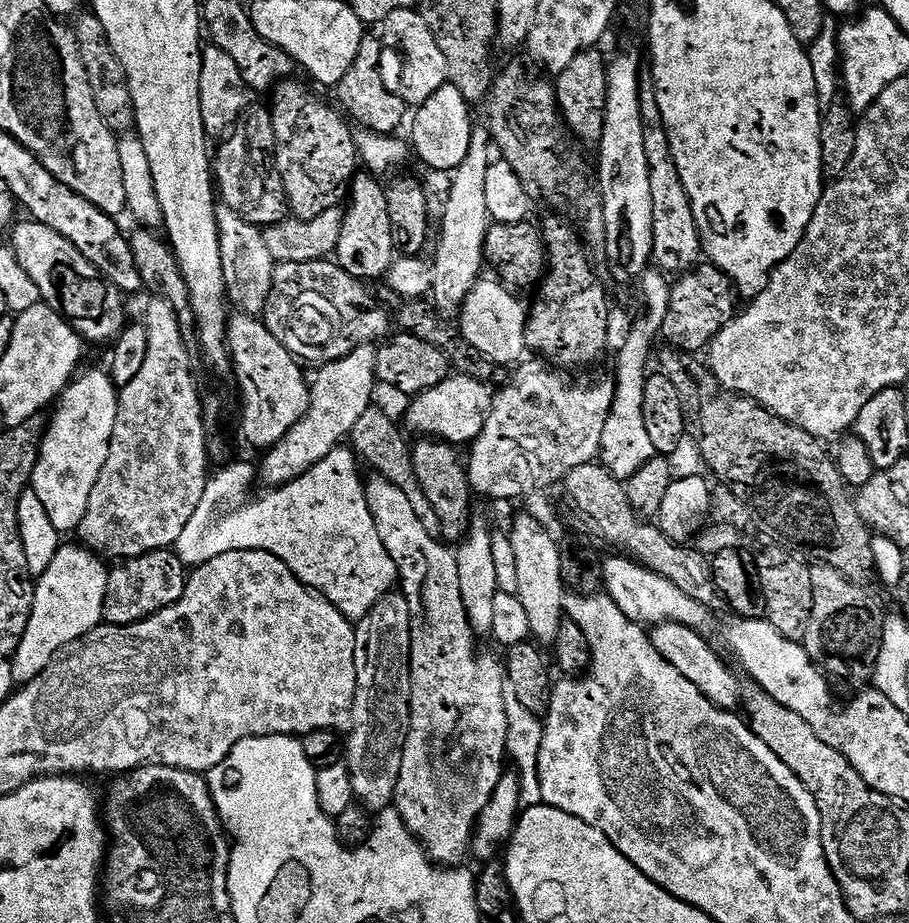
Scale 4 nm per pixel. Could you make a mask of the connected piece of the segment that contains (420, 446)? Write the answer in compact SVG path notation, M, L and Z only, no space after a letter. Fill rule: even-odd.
M420 438L417 444L411 445L412 469L415 472L415 483L418 488L424 491L424 496L428 499L430 507L436 511L436 516L440 519L440 524L444 527L444 532L448 536L459 537L470 513L466 509L471 506L474 493L468 482L468 470L462 456L459 456L457 445L448 443L447 440L439 438Z

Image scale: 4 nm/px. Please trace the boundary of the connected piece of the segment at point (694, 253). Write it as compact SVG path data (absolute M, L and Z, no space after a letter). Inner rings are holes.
M641 91L640 109L644 123L646 162L650 170L650 213L656 263L665 273L683 274L701 263L702 237L700 228L696 225L692 199L688 197L684 183L680 181L680 172L672 157L668 132L664 129L664 119L658 110L656 97L651 91Z

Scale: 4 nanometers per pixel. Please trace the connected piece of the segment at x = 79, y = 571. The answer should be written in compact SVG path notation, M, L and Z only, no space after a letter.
M61 545L50 566L37 579L31 620L14 657L16 662L22 664L23 679L31 680L40 676L51 667L64 646L68 648L75 645L103 621L111 576L109 567L104 566L105 561L93 550L77 545Z

